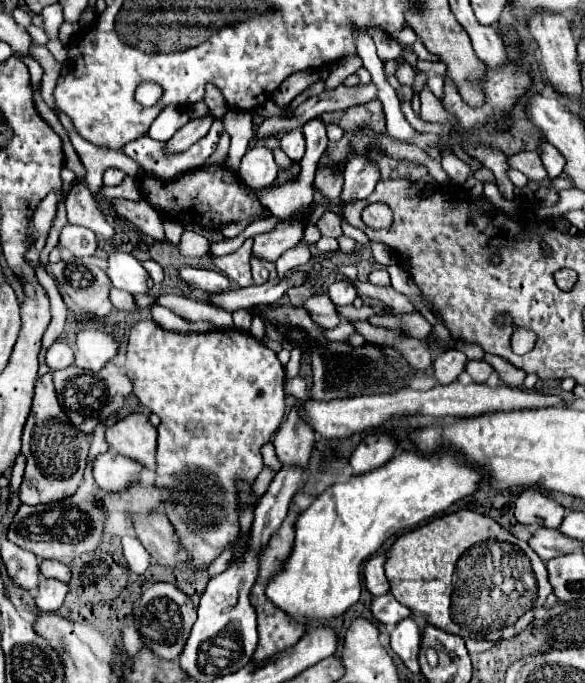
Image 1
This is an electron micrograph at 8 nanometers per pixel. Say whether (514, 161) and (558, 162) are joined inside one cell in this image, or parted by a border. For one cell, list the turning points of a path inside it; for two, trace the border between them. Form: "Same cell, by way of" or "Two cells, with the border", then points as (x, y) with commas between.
Two cells, with the border (538, 150), (539, 155), (541, 155), (541, 161), (543, 161), (543, 167), (545, 167), (545, 169), (547, 170), (548, 176)

